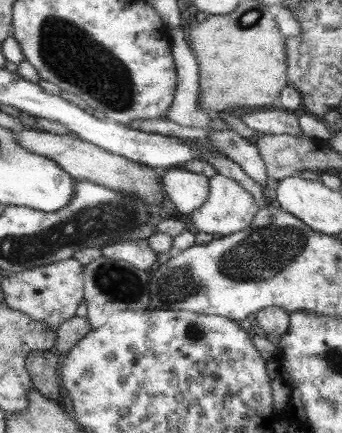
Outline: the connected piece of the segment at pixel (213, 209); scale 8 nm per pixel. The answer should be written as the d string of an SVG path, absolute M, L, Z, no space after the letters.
M217 173L210 179L210 195L207 202L194 210L186 218L189 227L197 232L201 239L208 239L210 235L230 235L246 230L254 221L256 214L259 213L258 200L246 191L242 185L235 180L229 179L225 175Z

